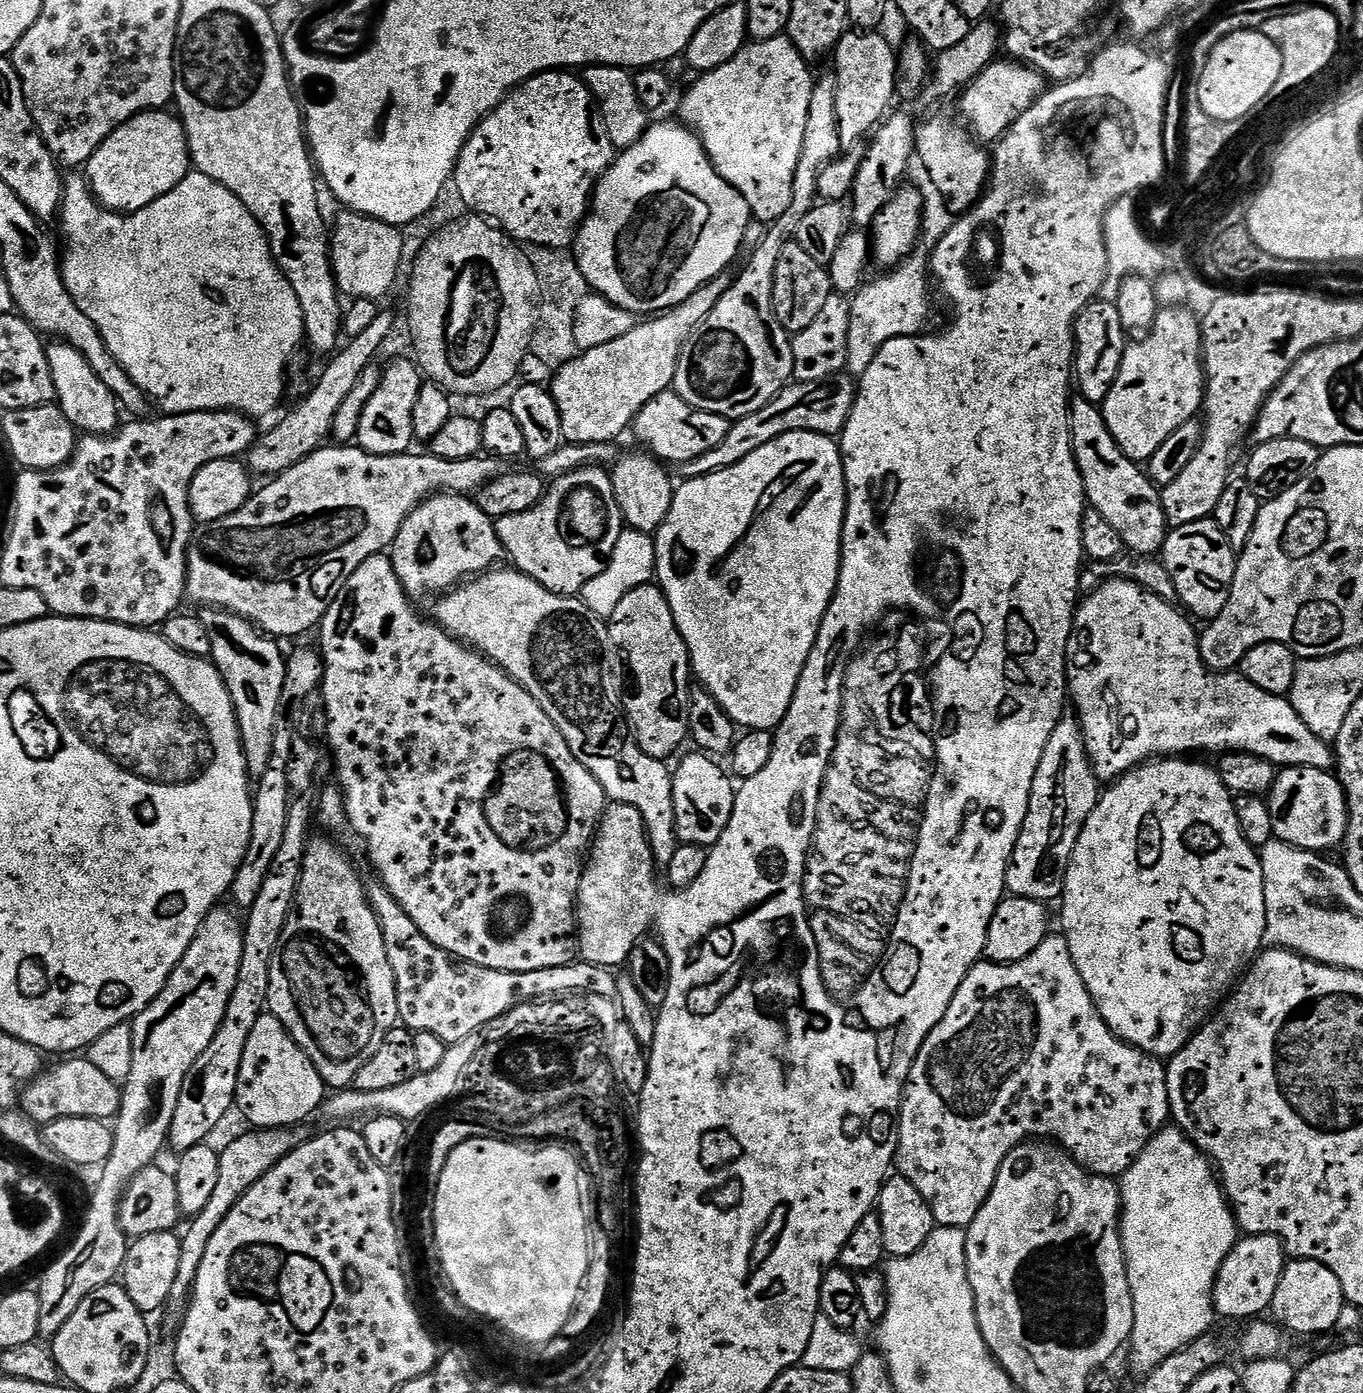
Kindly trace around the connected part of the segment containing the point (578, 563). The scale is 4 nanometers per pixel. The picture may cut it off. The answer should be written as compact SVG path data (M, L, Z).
M593 466L591 468L576 468L573 472L567 472L565 476L557 476L547 485L543 498L536 503L533 508L526 510L522 514L514 514L513 516L501 516L495 521L496 533L500 539L503 551L512 555L511 563L515 565L521 572L525 572L531 580L543 586L546 590L550 590L559 596L576 596L583 593L586 582L590 582L590 578L598 578L598 574L602 574L602 570L608 565L608 560L614 554L614 546L618 546L618 538L624 532L626 527L624 523L624 515L620 513L618 506L618 498L614 494L614 486L612 485L611 475L603 467Z

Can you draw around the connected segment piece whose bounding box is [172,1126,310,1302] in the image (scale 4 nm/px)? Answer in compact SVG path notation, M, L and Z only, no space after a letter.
M293 1126L291 1128L265 1128L263 1130L247 1130L241 1136L236 1136L225 1148L219 1149L220 1161L218 1162L218 1183L206 1201L206 1207L187 1221L188 1229L180 1236L182 1258L178 1261L178 1278L174 1278L172 1300L178 1302L189 1295L192 1284L196 1281L198 1266L202 1266L202 1254L206 1254L206 1246L210 1238L214 1238L214 1230L222 1226L226 1214L234 1210L234 1206L254 1186L254 1182L261 1180L282 1158L286 1158L298 1146L302 1146L310 1138L307 1127Z

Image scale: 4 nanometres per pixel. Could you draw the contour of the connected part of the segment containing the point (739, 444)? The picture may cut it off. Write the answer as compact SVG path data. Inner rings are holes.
M848 374L831 376L827 380L789 383L770 403L762 406L762 410L735 421L726 438L722 438L714 450L706 450L706 454L698 454L698 458L679 465L678 472L681 472L684 480L693 480L718 470L726 470L742 462L742 458L754 454L754 450L766 442L791 432L816 432L819 436L839 437L856 401L857 391L857 381Z

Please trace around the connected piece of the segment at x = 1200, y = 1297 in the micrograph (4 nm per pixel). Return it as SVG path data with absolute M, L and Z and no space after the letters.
M1165 1126L1156 1133L1156 1137L1145 1146L1142 1154L1138 1154L1138 1158L1125 1170L1124 1175L1119 1177L1118 1187L1120 1189L1120 1241L1124 1251L1126 1278L1130 1282L1130 1294L1134 1298L1134 1326L1130 1341L1132 1368L1140 1372L1139 1374L1147 1374L1153 1372L1162 1362L1166 1362L1170 1354L1182 1350L1182 1346L1190 1346L1190 1342L1207 1336L1213 1331L1212 1320L1217 1319L1217 1314L1215 1306L1212 1305L1212 1291L1222 1262L1226 1262L1230 1250L1236 1247L1238 1225L1236 1216L1232 1213L1232 1205L1228 1203L1228 1198L1220 1187L1219 1179L1214 1175L1214 1168L1208 1157L1197 1148L1196 1143L1185 1132L1175 1126Z

